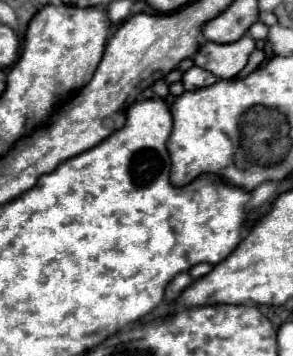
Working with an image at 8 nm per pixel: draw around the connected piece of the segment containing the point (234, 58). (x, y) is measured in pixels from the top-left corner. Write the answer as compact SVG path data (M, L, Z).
M244 35L242 39L226 45L206 43L204 47L198 49L196 65L212 71L220 79L232 79L244 69L254 49L256 49L256 41L250 35Z

